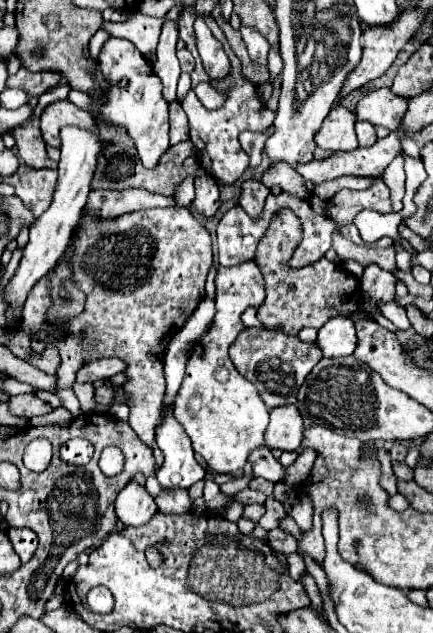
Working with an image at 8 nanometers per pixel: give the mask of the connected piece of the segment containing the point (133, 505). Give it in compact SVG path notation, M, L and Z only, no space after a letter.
M129 482L115 500L115 512L125 526L141 526L157 512L157 504L145 486Z

